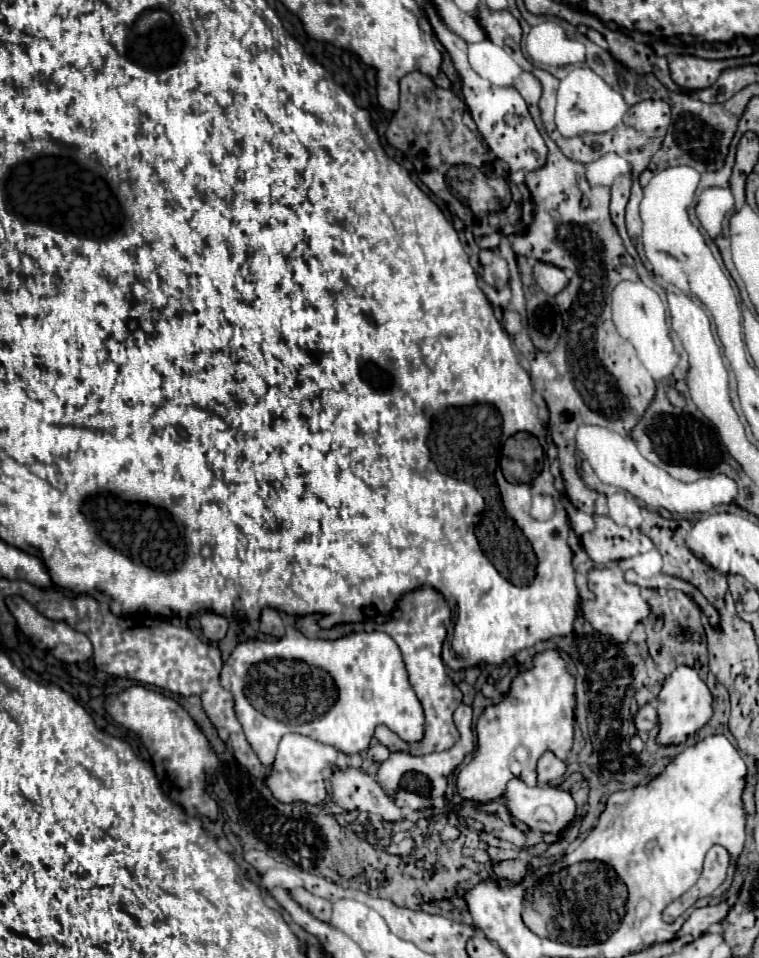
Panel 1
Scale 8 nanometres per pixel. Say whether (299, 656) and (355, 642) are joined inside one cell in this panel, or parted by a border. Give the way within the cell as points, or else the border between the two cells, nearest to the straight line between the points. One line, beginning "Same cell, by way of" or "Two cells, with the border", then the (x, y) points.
Same cell, by way of (329, 663)

